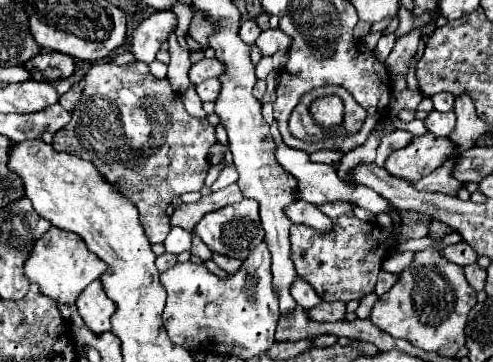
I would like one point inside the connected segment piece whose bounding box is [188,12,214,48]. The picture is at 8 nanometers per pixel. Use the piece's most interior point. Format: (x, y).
(200, 29)

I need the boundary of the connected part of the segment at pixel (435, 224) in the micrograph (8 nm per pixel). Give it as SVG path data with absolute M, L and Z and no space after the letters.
M432 220L430 222L430 232L428 232L428 236L432 238L432 240L440 240L440 238L444 238L446 234L450 234L452 232L452 228L448 228L444 222L440 224L438 220Z

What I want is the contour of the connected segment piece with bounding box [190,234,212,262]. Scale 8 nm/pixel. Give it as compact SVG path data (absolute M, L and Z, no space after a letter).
M192 234L192 250L190 250L194 256L198 256L198 258L202 258L202 262L208 262L208 260L212 260L212 252L208 250L208 246L200 240L200 238L196 238L194 234Z

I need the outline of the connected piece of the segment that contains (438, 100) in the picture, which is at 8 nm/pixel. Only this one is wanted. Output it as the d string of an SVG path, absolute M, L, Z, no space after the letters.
M440 92L440 94L432 96L432 104L434 104L434 110L438 110L438 112L450 112L454 106L454 94Z

